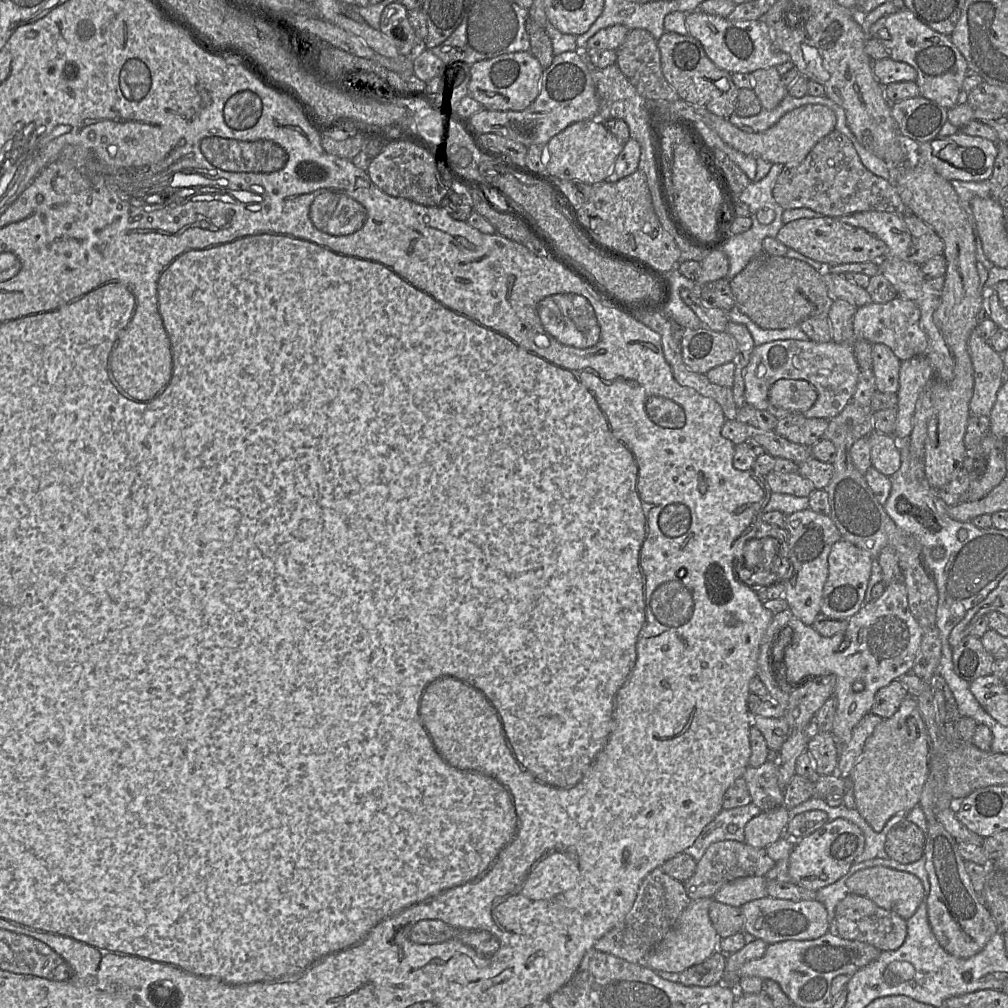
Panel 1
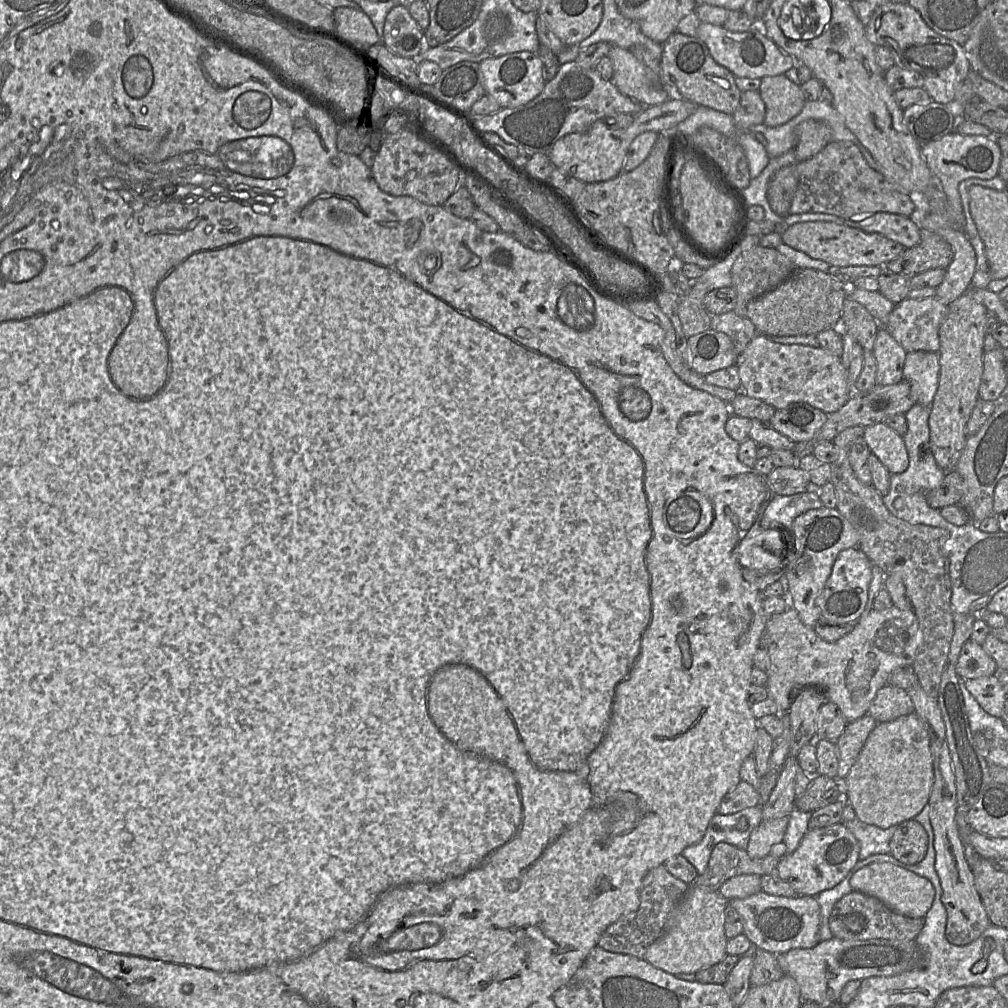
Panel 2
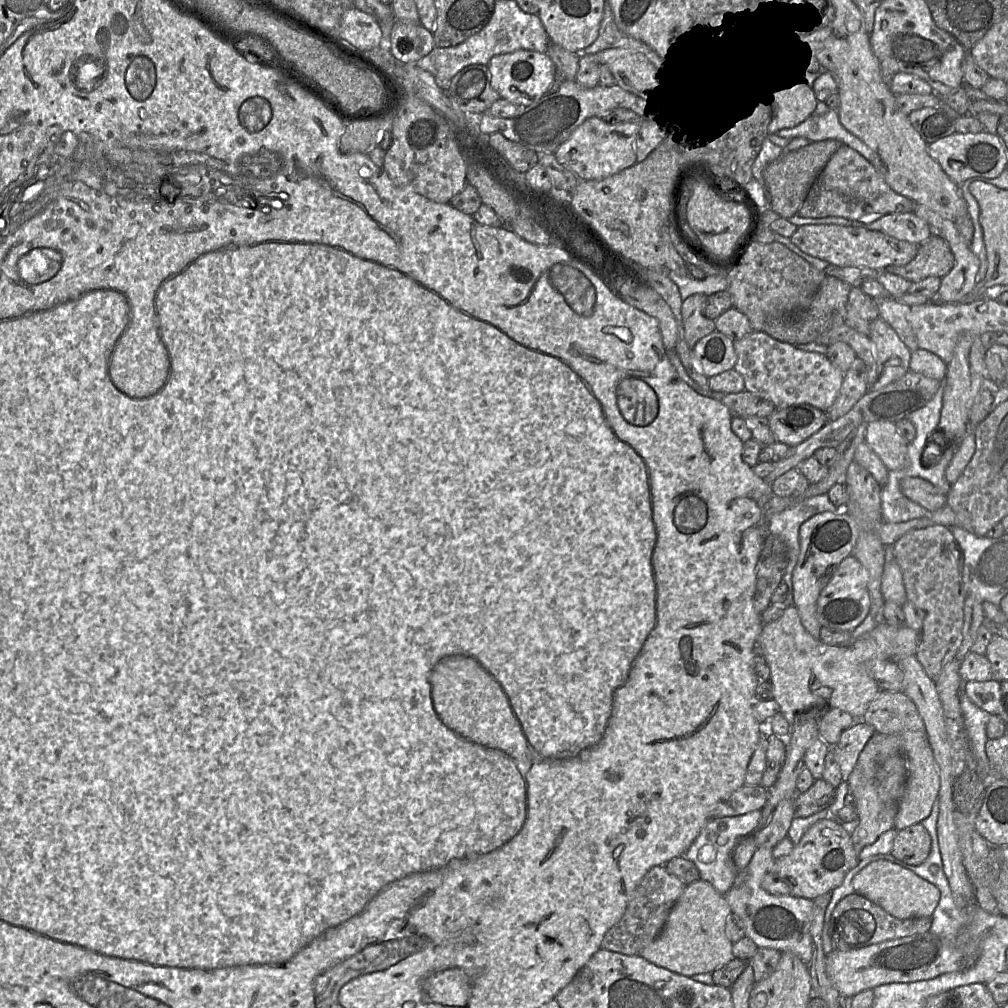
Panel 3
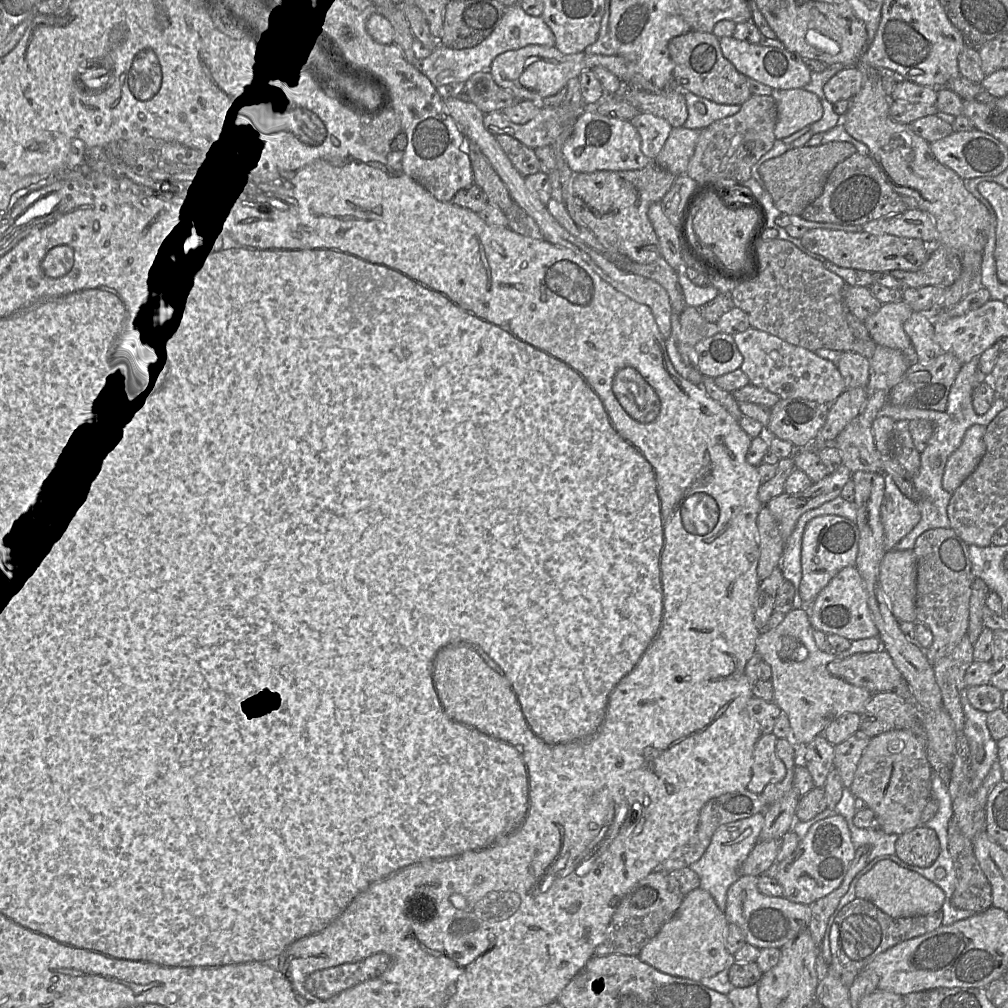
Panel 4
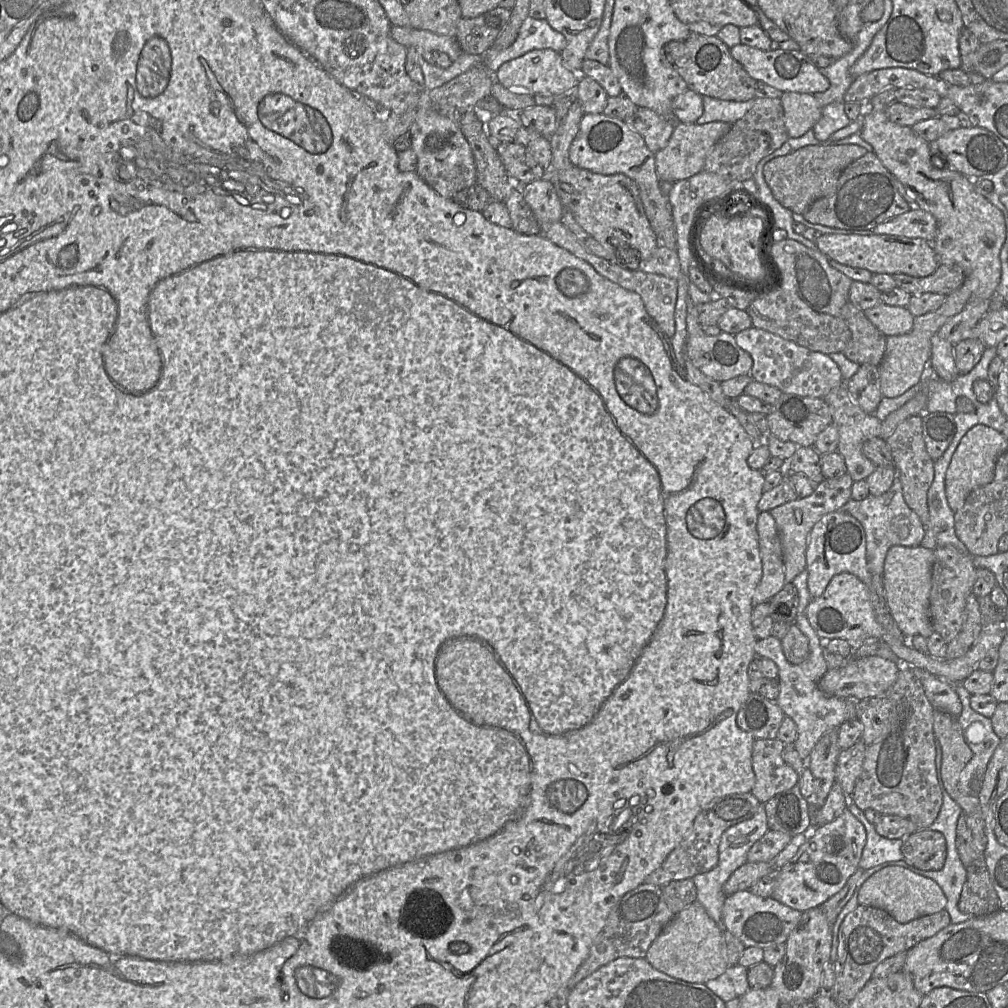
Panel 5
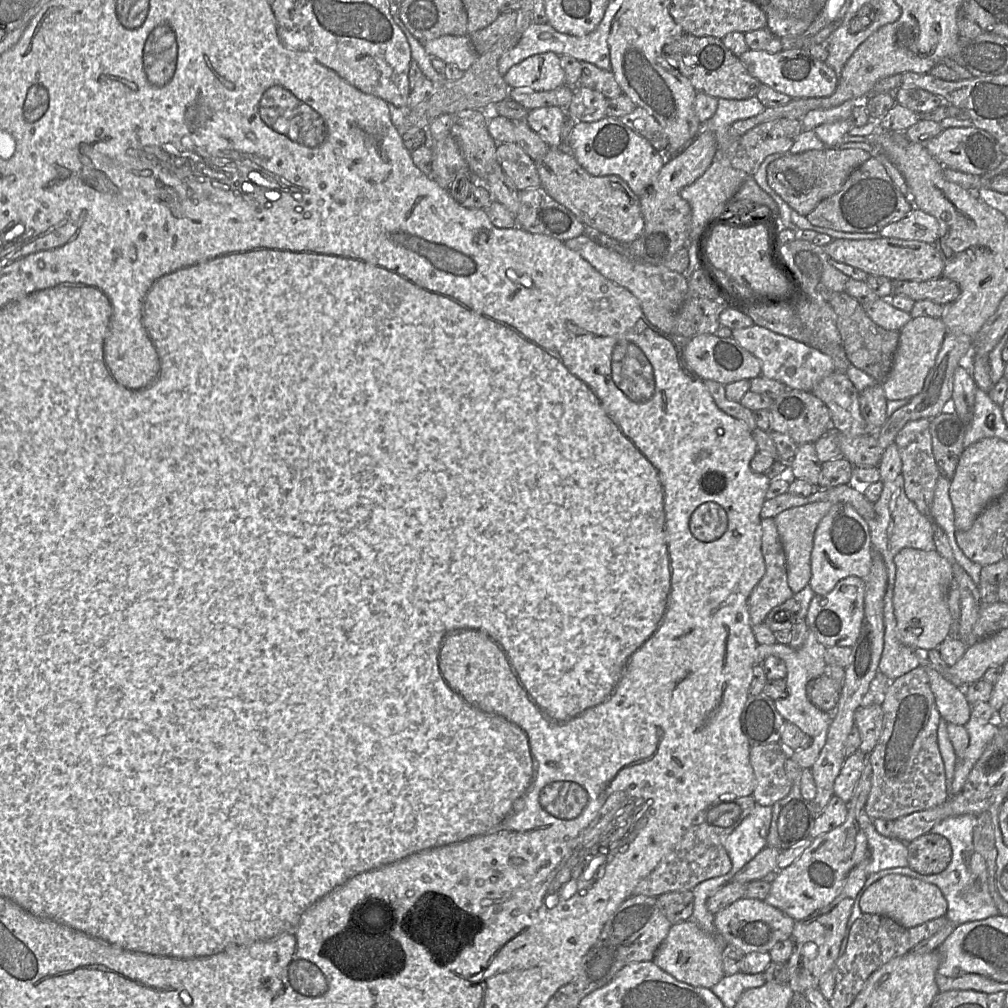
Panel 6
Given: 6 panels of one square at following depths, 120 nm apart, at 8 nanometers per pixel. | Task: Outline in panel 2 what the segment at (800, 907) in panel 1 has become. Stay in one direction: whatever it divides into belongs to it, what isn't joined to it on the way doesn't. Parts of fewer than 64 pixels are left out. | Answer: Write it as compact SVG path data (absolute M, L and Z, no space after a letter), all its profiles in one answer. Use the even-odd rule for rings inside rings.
M761 890L745 899L731 899L729 904L743 918L743 934L758 949L781 954L795 948L813 948L820 942L820 906L816 897L775 896Z

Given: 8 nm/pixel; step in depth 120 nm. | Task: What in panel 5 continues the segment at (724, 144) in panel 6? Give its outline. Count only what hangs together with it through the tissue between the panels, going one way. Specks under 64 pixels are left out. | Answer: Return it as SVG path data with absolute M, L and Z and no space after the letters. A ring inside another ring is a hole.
M702 95L702 100L704 111L696 121L696 123L700 125L713 121L733 124L743 117L754 103L754 99L733 101L713 98L707 95Z

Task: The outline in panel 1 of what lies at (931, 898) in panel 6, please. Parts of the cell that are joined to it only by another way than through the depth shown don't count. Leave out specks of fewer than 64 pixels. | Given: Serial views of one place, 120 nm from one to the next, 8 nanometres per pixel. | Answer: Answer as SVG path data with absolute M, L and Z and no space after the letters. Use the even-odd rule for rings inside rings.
M883 866L859 870L845 884L849 889L849 893L867 897L879 907L892 911L905 920L916 912L921 902L925 899L923 884L917 876Z

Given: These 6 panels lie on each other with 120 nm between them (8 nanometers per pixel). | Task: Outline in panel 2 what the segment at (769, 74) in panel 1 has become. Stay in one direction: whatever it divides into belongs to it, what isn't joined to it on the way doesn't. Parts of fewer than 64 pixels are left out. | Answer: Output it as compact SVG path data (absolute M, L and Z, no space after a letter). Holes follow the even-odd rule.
M784 74L761 78L758 91L766 106L764 124L767 126L785 124L797 116L806 103L800 85Z

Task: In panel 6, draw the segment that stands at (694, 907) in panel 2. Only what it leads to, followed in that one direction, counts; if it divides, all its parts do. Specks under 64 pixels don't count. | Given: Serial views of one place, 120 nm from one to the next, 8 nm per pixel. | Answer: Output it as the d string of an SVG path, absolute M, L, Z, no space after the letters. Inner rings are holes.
M692 919L672 924L666 938L658 947L653 962L678 981L692 986L711 989L725 975L721 946Z

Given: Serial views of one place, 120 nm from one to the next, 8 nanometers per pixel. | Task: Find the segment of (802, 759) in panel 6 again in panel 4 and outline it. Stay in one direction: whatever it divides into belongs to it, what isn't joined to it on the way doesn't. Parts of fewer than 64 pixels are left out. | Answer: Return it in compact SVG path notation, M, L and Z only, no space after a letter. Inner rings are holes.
M807 607L792 609L786 613L783 621L773 629L763 629L756 640L756 652L767 662L772 670L771 682L774 689L773 702L788 716L792 735L791 740L797 747L805 747L816 736L823 735L826 727L836 718L845 713L861 714L865 704L872 694L864 688L854 686L848 682L831 675L827 669L829 663L838 659L835 652L824 652L820 650L813 638L813 630L809 620L809 610ZM783 636L796 637L808 649L808 657L803 661L785 661L779 657L780 640Z

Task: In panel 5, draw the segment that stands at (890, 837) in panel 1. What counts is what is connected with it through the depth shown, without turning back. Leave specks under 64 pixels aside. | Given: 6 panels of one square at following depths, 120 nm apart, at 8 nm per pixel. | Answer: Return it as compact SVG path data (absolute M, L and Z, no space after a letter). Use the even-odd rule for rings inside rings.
M918 829L903 840L903 860L920 870L935 871L943 868L947 857L944 835L931 829Z

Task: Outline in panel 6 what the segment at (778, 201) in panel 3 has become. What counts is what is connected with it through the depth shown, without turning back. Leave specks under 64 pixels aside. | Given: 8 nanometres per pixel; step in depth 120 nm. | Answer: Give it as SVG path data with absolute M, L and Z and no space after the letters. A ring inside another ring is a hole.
M826 148L786 153L768 165L767 182L793 210L807 216L822 200L840 191L849 175L870 157L862 149Z

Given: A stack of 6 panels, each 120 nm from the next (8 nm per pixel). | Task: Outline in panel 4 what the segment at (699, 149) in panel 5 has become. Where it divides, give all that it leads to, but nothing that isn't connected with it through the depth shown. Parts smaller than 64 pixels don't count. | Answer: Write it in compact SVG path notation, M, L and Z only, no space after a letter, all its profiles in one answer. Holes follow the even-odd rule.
M684 126L672 127L663 148L652 161L676 176L686 174L688 163L694 154L701 130Z

